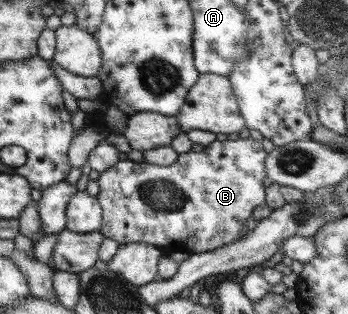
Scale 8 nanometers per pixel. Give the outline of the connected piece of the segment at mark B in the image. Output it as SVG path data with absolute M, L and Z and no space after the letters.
M240 138L236 140L224 140L224 142L214 141L202 150L202 152L186 152L177 156L174 164L170 166L164 165L152 165L151 163L134 163L130 160L119 161L110 166L108 170L104 173L100 173L98 179L95 180L98 183L100 191L95 197L99 201L99 206L102 208L103 221L100 224L99 232L104 237L116 241L119 245L125 245L128 243L143 242L152 246L161 246L168 250L168 252L180 252L184 250L186 253L199 253L204 251L211 251L214 249L219 249L222 245L227 245L233 243L236 239L239 239L242 235L246 234L246 228L242 227L244 220L250 218L250 212L254 209L260 207L260 204L264 204L264 188L262 188L262 178L264 178L264 158L266 157L266 152L262 150L260 142L256 140L247 138Z

